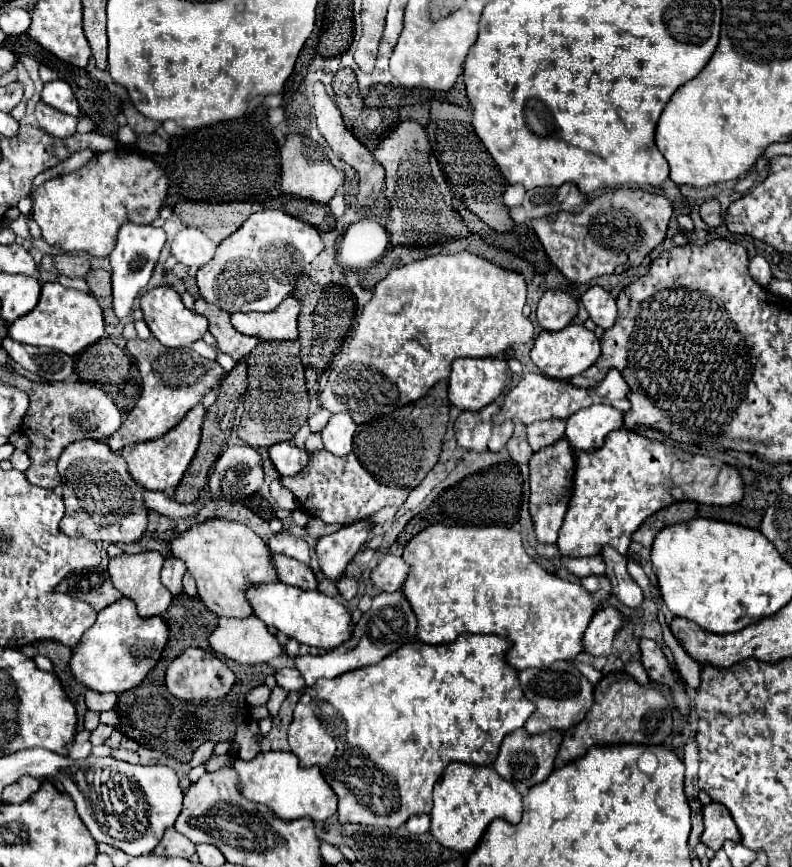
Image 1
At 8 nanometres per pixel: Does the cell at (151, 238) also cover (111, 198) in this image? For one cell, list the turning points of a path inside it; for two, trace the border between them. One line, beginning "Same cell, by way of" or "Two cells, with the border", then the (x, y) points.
Two cells, with the border (109, 258), (109, 255), (115, 248), (116, 238), (119, 229), (121, 229), (121, 227), (125, 225), (126, 222), (134, 222), (135, 225), (152, 225)

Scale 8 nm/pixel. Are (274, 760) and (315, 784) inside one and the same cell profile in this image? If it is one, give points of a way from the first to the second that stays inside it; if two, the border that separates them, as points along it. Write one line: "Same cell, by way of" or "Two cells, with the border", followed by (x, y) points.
Same cell, by way of (293, 775)

